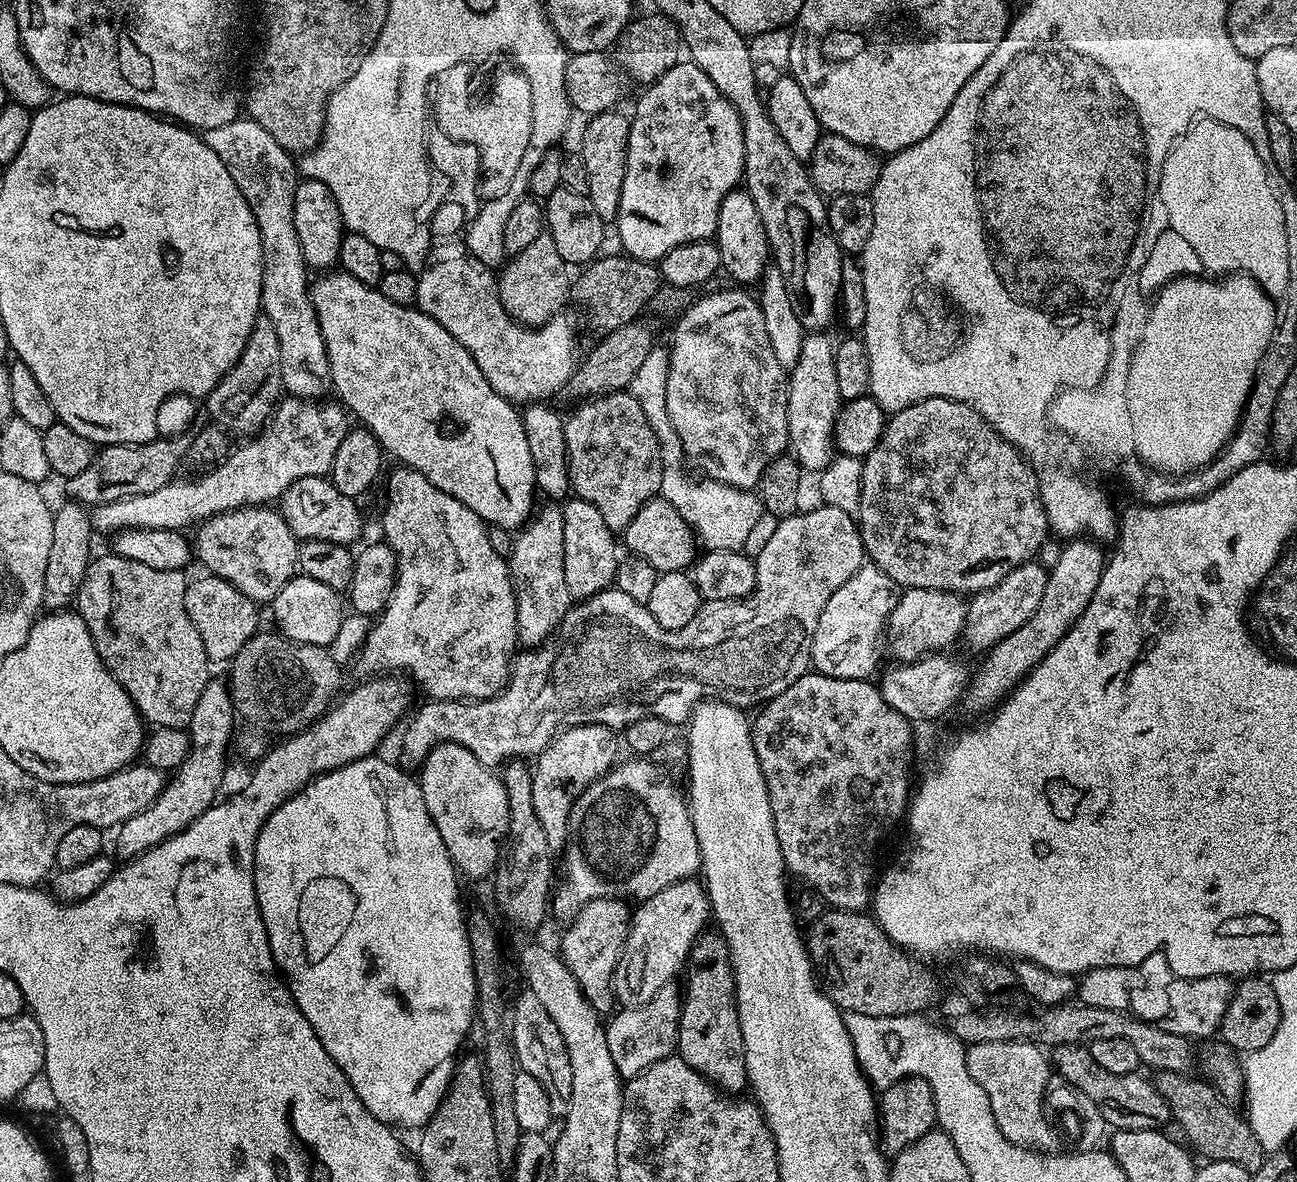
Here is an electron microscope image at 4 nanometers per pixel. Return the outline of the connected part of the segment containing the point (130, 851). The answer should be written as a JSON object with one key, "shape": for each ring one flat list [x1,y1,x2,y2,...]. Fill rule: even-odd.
{"shape":[[209,679,206,690,188,727,188,753,180,767,171,773,163,790,138,814,134,814,125,824,119,825,116,836,115,855,120,858,135,858,150,850,155,844,162,843,166,837,178,834,190,826,190,822,217,803,216,791,224,784,224,771,228,768,228,743,232,740,232,727,238,724,236,708,232,704,232,689,223,679]]}

